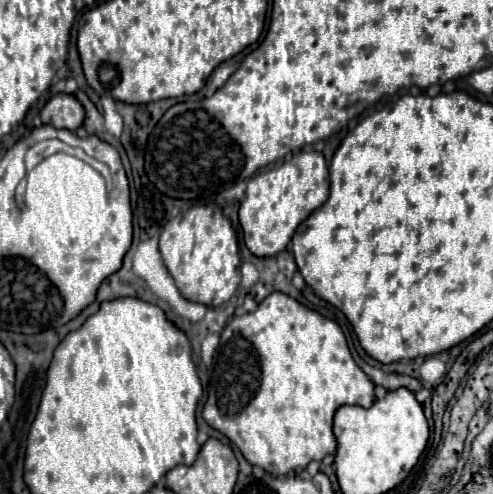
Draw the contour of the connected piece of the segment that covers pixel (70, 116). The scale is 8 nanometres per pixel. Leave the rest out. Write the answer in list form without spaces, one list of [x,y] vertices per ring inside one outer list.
[[[58,93],[42,107],[40,117],[42,123],[76,131],[84,123],[84,107],[74,95]]]

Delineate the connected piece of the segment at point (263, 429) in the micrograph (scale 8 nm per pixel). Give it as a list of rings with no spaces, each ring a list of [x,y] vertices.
[[[270,293],[254,311],[234,315],[220,333],[220,347],[202,417],[210,427],[224,433],[248,463],[274,475],[286,475],[288,471],[304,469],[312,459],[322,461],[324,455],[336,451],[332,417],[338,407],[370,407],[374,399],[374,383],[354,363],[340,325],[304,307],[290,295]]]

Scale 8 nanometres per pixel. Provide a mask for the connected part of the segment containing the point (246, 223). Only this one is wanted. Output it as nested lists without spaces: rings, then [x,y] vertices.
[[[300,151],[280,167],[252,175],[248,179],[246,197],[238,209],[246,247],[258,257],[284,251],[296,227],[316,211],[324,199],[328,199],[328,167],[320,151]]]

